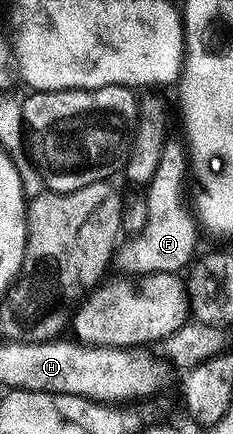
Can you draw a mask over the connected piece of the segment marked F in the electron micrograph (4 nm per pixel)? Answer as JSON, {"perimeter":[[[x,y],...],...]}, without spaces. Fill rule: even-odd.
{"perimeter":[[[166,142],[161,160],[143,198],[146,203],[146,227],[140,234],[126,238],[115,255],[116,266],[121,266],[129,277],[144,277],[159,273],[181,273],[194,262],[199,224],[194,212],[185,208],[185,175],[187,179],[187,151],[180,142]]]}

